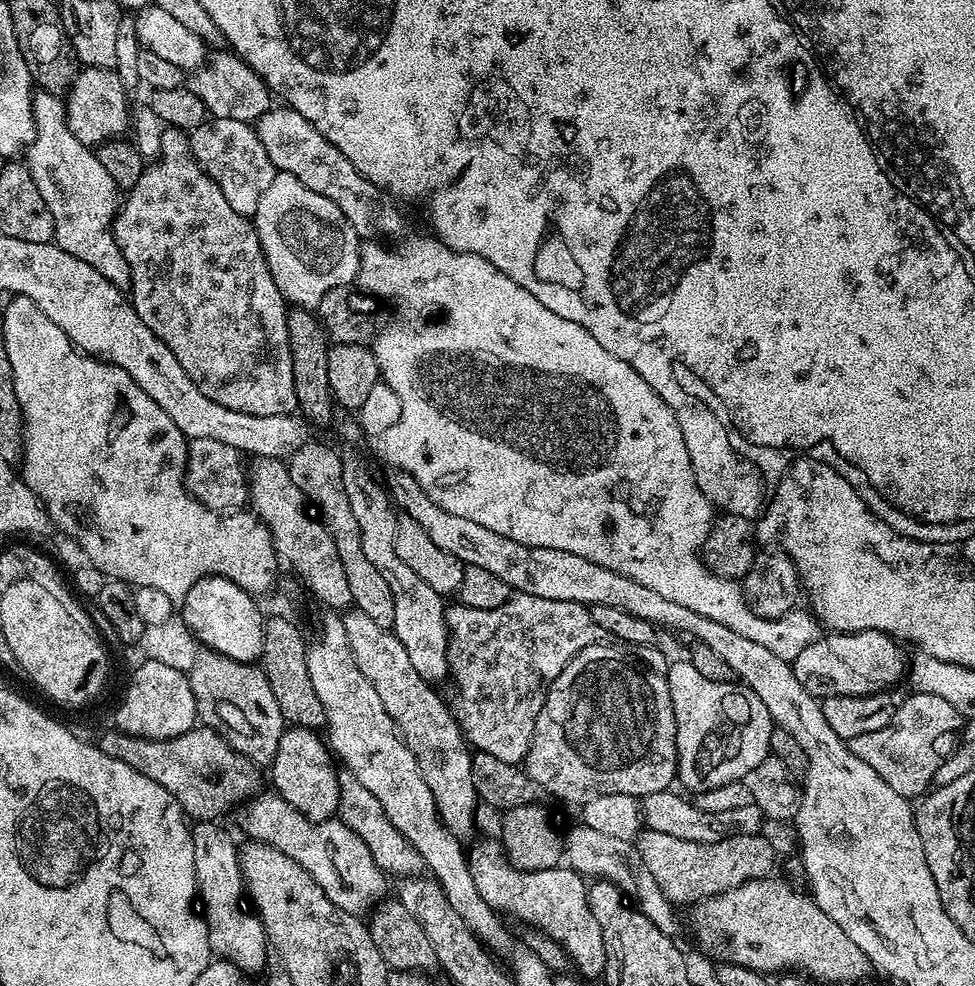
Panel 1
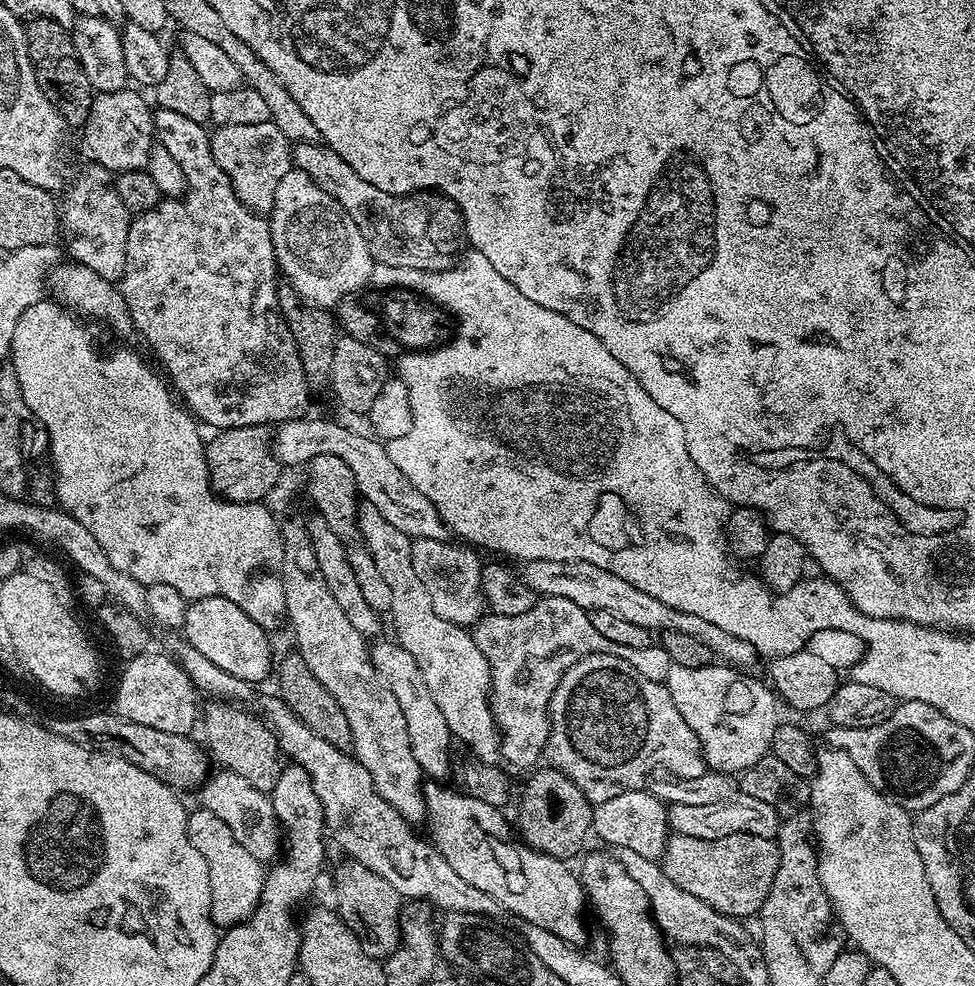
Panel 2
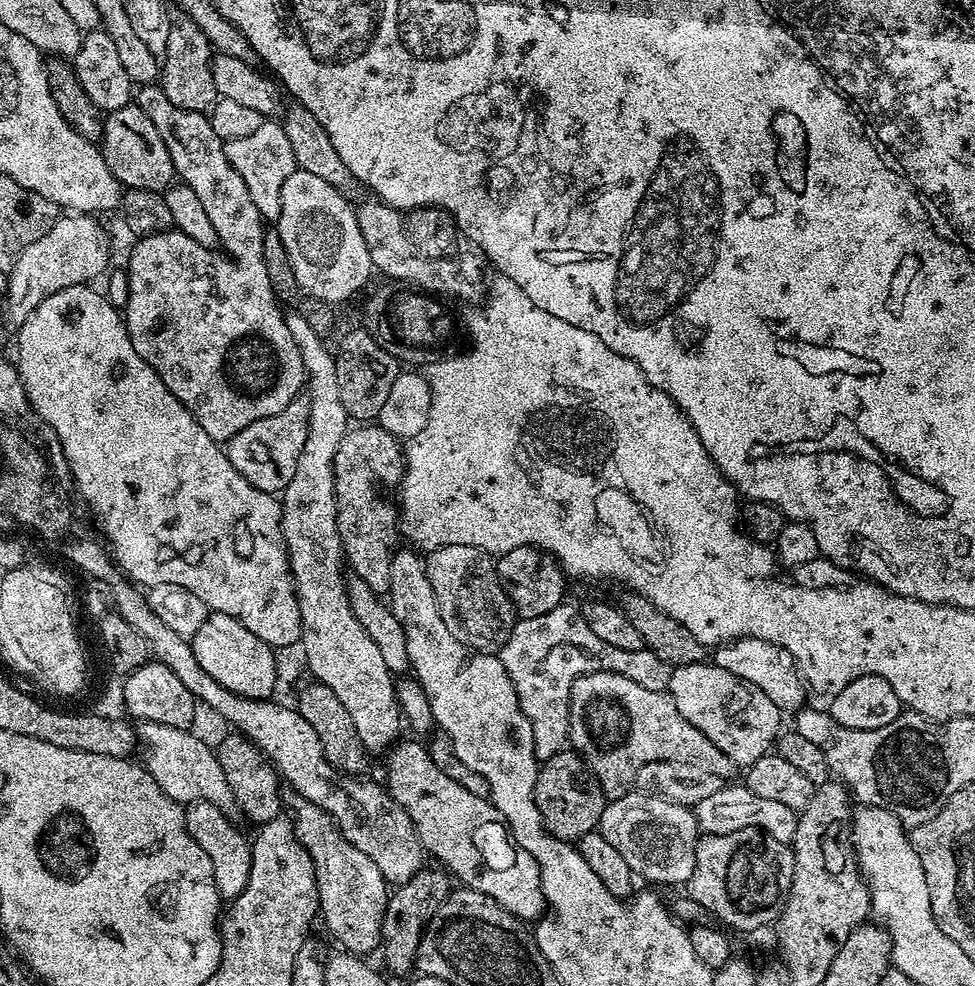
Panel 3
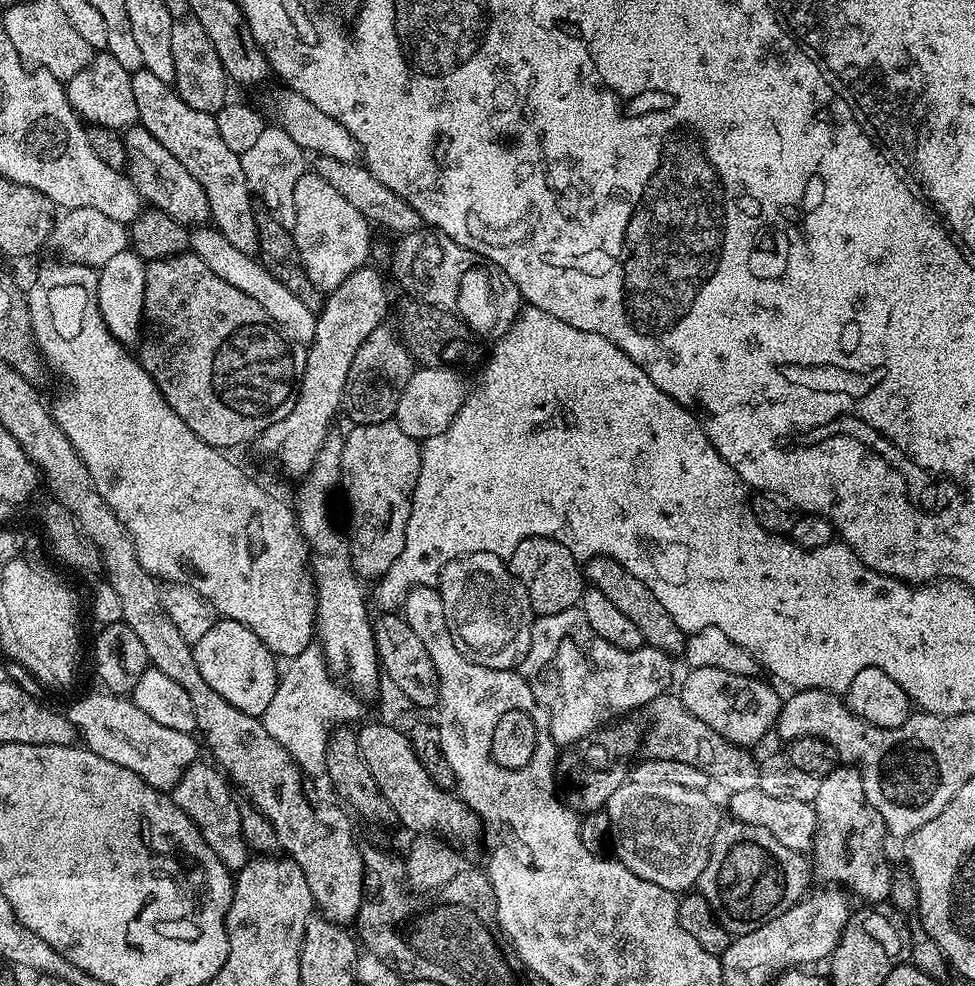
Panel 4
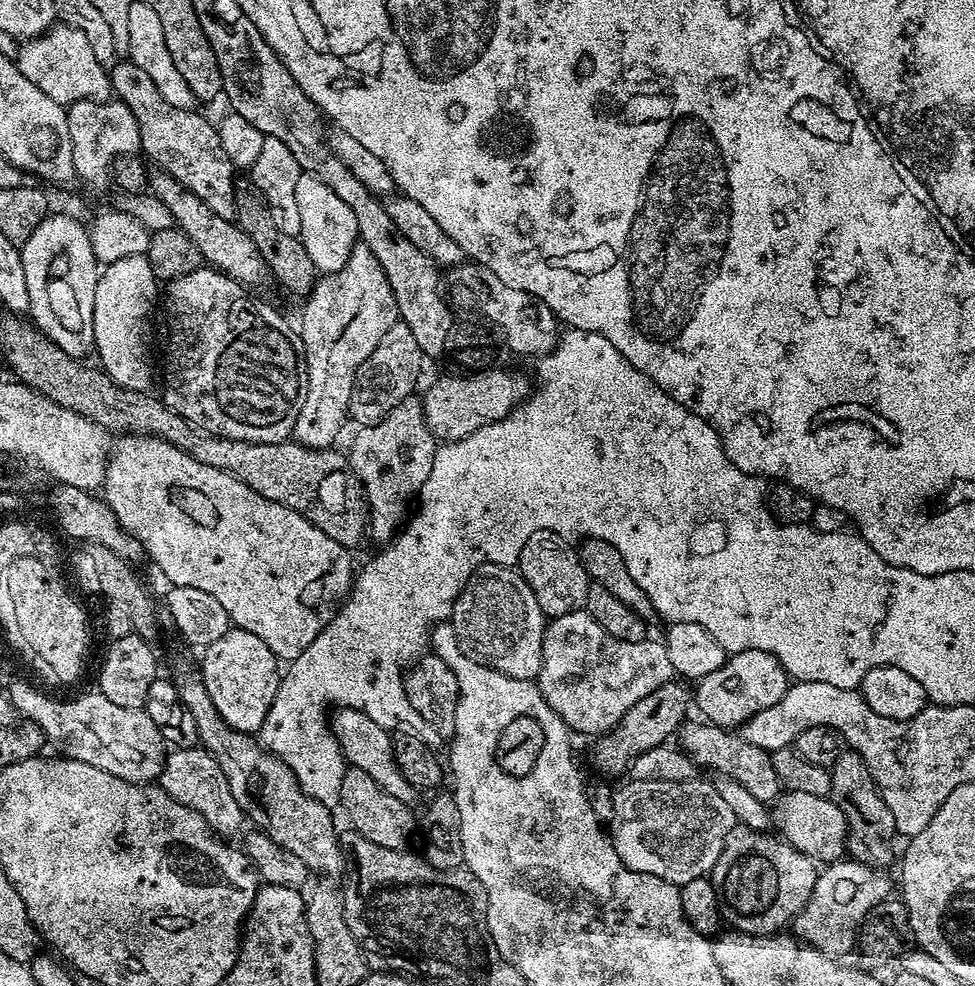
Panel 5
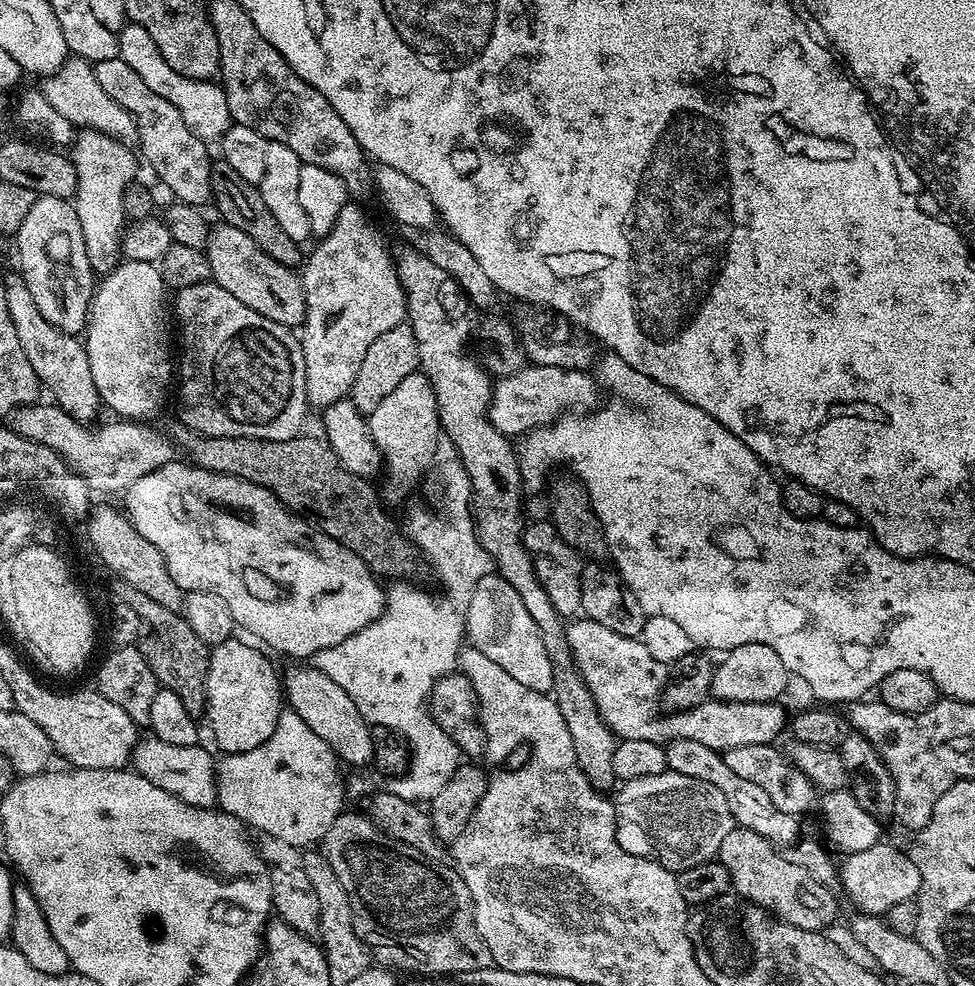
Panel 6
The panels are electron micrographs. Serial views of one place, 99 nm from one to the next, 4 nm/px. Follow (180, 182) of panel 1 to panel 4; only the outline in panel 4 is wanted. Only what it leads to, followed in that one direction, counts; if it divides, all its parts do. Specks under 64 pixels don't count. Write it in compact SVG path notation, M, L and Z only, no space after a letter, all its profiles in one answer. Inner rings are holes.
M145 68L132 73L132 85L134 102L138 102L138 123L150 130L150 134L154 134L154 138L158 138L158 142L162 142L162 146L166 146L166 150L170 150L170 154L174 154L174 158L190 170L202 190L206 190L212 211L211 223L231 244L238 246L238 250L247 252L258 249L257 211L252 208L254 197L248 191L240 153L230 150L230 146L222 142L215 115L186 106L186 102L176 95L172 84L162 82L162 78L150 74L150 70ZM191 254L171 256L165 260L149 260L146 264L144 291L144 323L138 341L138 359L154 378L166 402L212 448L229 450L239 444L251 445L274 422L282 422L294 410L296 394L304 379L305 357L275 324L270 314L250 298L222 282L218 274L206 267L202 258Z

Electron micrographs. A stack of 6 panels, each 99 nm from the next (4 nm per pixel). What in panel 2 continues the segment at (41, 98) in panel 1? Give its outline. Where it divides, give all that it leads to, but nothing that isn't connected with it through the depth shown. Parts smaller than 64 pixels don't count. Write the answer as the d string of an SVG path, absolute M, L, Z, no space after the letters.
M93 163L92 168L84 168L76 176L68 201L62 204L62 224L72 235L71 259L77 264L85 264L102 278L119 282L124 277L126 266L126 238L130 213L118 198L113 173L101 164Z

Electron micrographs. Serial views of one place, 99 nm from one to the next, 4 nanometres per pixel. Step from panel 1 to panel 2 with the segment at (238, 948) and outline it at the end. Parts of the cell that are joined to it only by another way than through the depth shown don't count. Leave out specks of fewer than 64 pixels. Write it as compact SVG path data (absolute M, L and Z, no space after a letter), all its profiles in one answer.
M196 806L189 811L186 822L186 834L190 842L206 858L210 870L210 902L212 903L212 921L216 923L217 929L227 930L235 924L241 924L247 920L258 906L260 895L264 889L264 878L266 875L265 865L254 854L249 854L244 847L234 838L230 826L222 822L210 810Z

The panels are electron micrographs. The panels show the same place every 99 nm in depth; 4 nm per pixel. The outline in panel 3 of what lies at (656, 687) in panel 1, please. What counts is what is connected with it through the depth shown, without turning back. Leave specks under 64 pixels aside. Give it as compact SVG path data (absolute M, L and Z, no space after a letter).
M620 672L586 673L573 682L568 699L568 738L571 751L584 761L584 767L600 783L609 800L627 796L638 770L646 762L669 760L702 766L709 774L731 781L738 766L702 730L698 730L674 706L668 691L646 690Z

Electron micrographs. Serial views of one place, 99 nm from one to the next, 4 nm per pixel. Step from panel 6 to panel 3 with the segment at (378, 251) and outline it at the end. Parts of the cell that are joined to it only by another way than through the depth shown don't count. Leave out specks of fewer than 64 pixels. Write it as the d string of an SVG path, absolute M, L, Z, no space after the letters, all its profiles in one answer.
M307 395L296 396L277 416L258 418L258 422L250 422L246 430L238 430L234 438L226 442L226 451L230 458L230 466L263 492L283 493L285 486L294 478L294 469L298 466L298 454L302 454L302 446L306 446L308 419L310 418L310 402Z

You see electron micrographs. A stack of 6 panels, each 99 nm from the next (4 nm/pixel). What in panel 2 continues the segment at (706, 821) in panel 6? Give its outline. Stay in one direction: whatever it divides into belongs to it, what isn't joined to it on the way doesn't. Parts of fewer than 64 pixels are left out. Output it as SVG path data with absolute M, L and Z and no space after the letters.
M651 791L623 792L606 802L595 805L592 810L592 831L595 839L605 840L613 849L634 850L642 858L659 861L670 835L668 809Z

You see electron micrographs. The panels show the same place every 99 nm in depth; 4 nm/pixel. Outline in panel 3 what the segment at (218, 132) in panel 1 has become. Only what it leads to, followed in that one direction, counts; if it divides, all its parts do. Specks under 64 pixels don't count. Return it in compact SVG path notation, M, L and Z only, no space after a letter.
M261 122L246 138L234 138L224 146L226 158L230 158L230 166L242 174L248 187L250 198L254 206L258 206L261 216L275 218L282 210L282 184L290 178L292 172L297 171L294 150L290 148L290 138L286 138L283 123Z

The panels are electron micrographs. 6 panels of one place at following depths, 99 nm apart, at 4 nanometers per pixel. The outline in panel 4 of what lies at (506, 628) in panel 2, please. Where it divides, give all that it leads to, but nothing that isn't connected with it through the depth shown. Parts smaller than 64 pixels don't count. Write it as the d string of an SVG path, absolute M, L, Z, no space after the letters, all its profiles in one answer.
M575 607L562 610L562 614L535 617L532 641L518 665L518 671L530 686L534 698L548 712L552 740L557 746L565 746L576 744L584 736L596 731L601 723L599 720L606 717L610 710L628 710L650 702L650 686L656 680L669 676L670 660L669 653L657 648L645 646L638 650L621 650L618 646L611 645L604 638L599 638L594 630L590 630L590 622L586 622L579 607Z

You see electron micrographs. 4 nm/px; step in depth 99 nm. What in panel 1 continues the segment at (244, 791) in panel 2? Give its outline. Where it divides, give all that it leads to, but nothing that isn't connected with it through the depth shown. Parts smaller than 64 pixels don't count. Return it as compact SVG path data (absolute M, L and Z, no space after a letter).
M264 795L253 796L239 809L239 812L241 811L240 824L244 827L249 841L269 844L274 850L294 858L294 862L301 864L314 878L314 882L318 882L318 886L322 886L326 898L330 898L330 902L334 902L334 906L346 910L351 916L363 917L365 913L385 899L384 880L386 881L386 873L376 865L370 850L366 850L366 844L362 842L362 838L358 838L358 834L354 834L354 830L350 830L350 826L346 826L339 818L315 824L313 820L306 818L298 810L294 810L294 806L290 806L290 802L286 802L280 796Z

